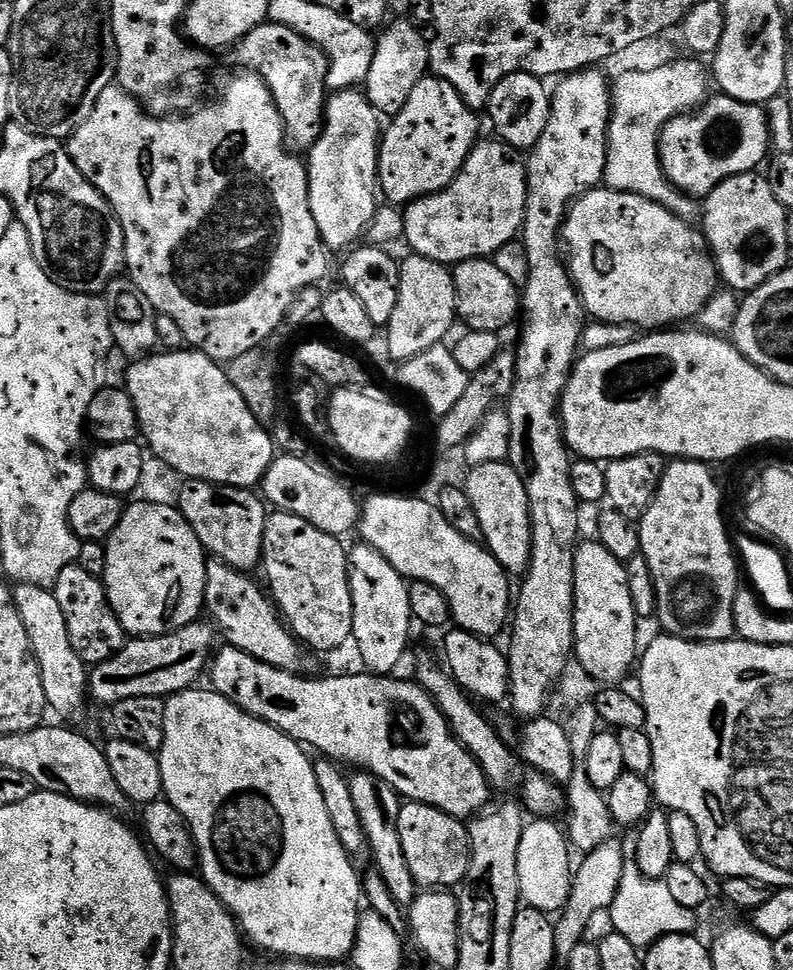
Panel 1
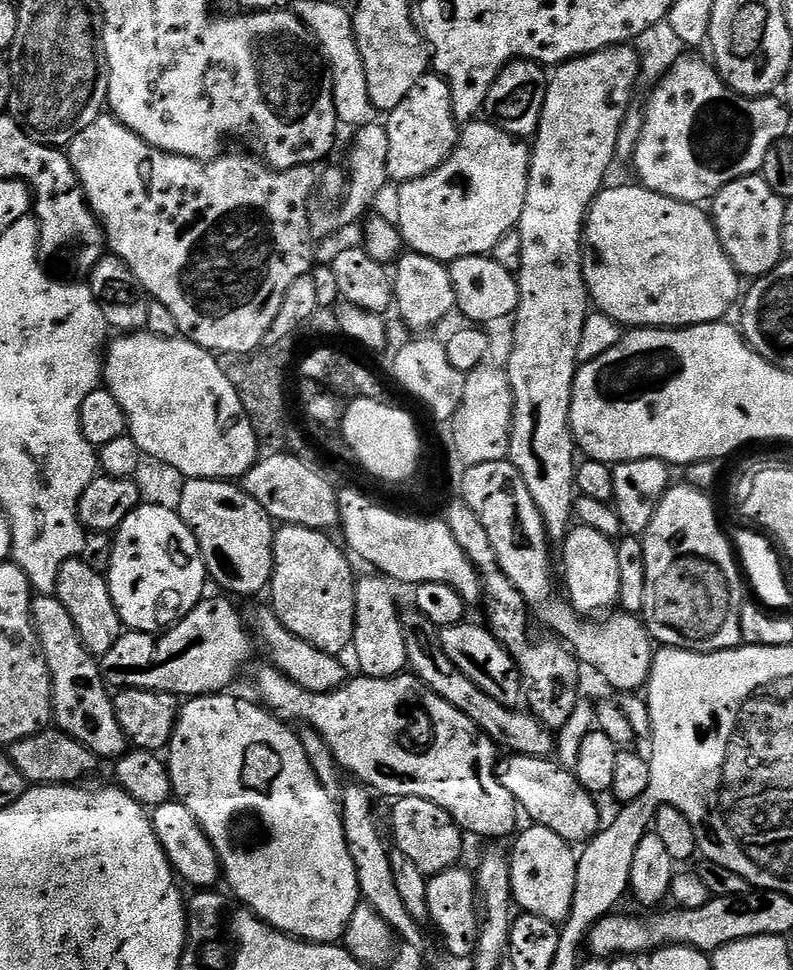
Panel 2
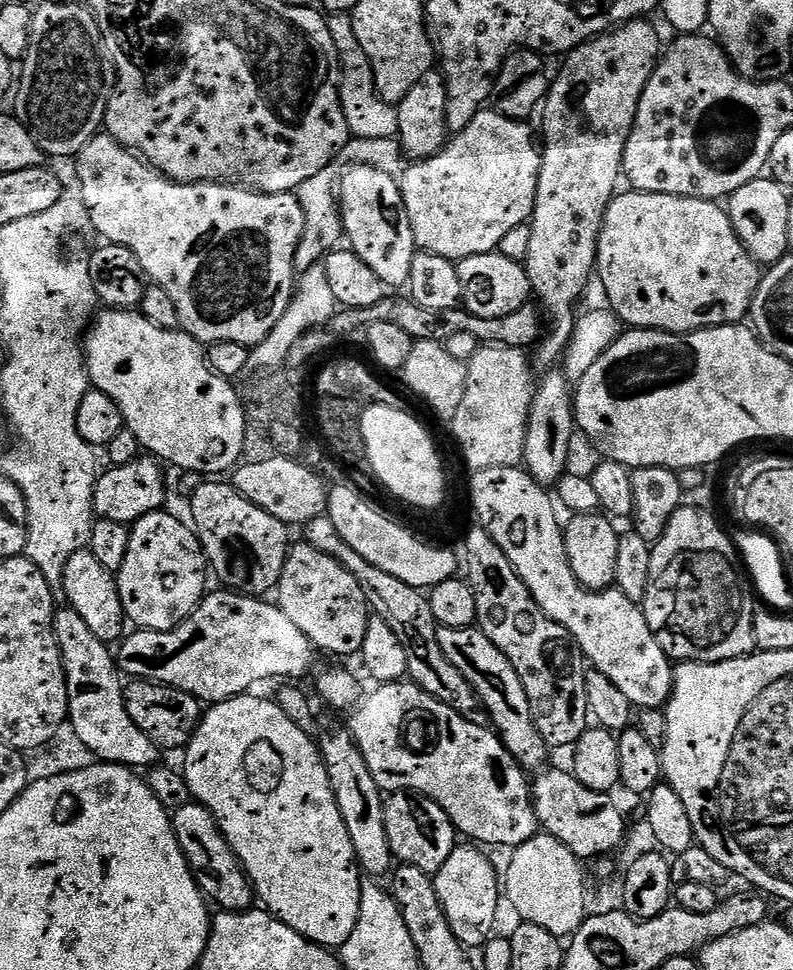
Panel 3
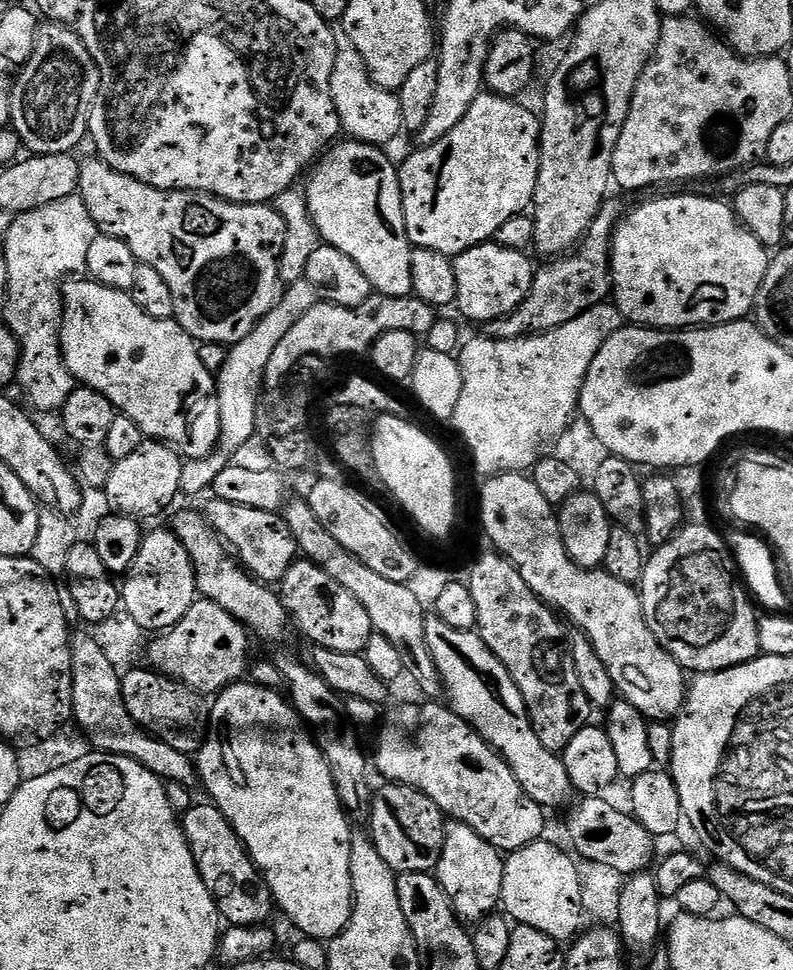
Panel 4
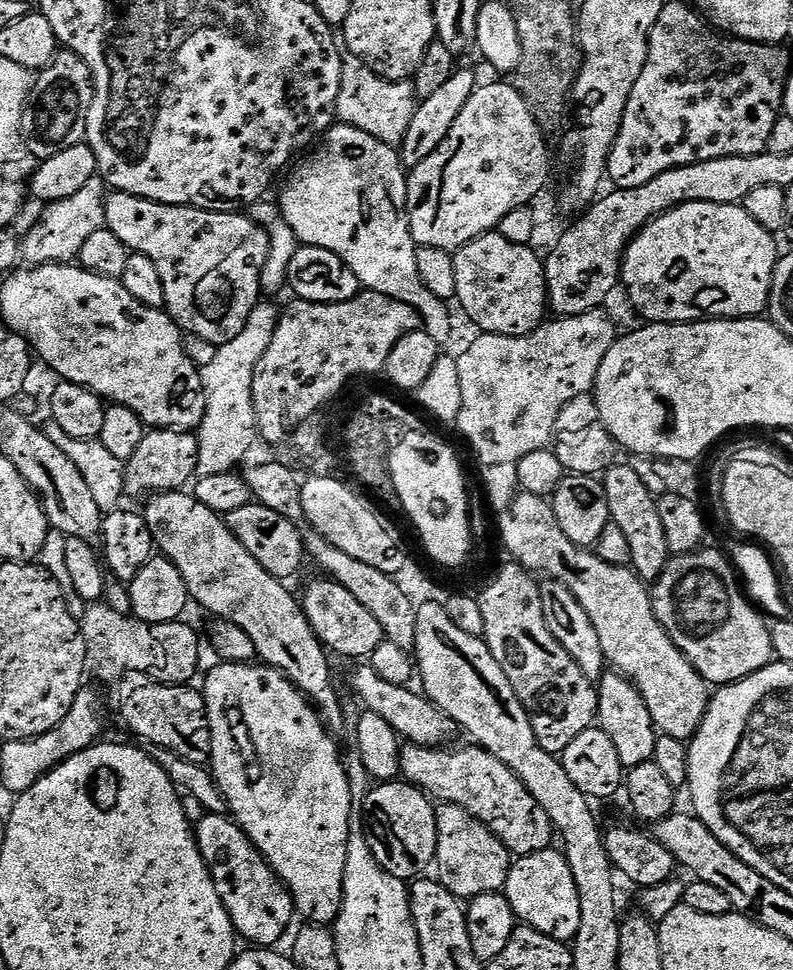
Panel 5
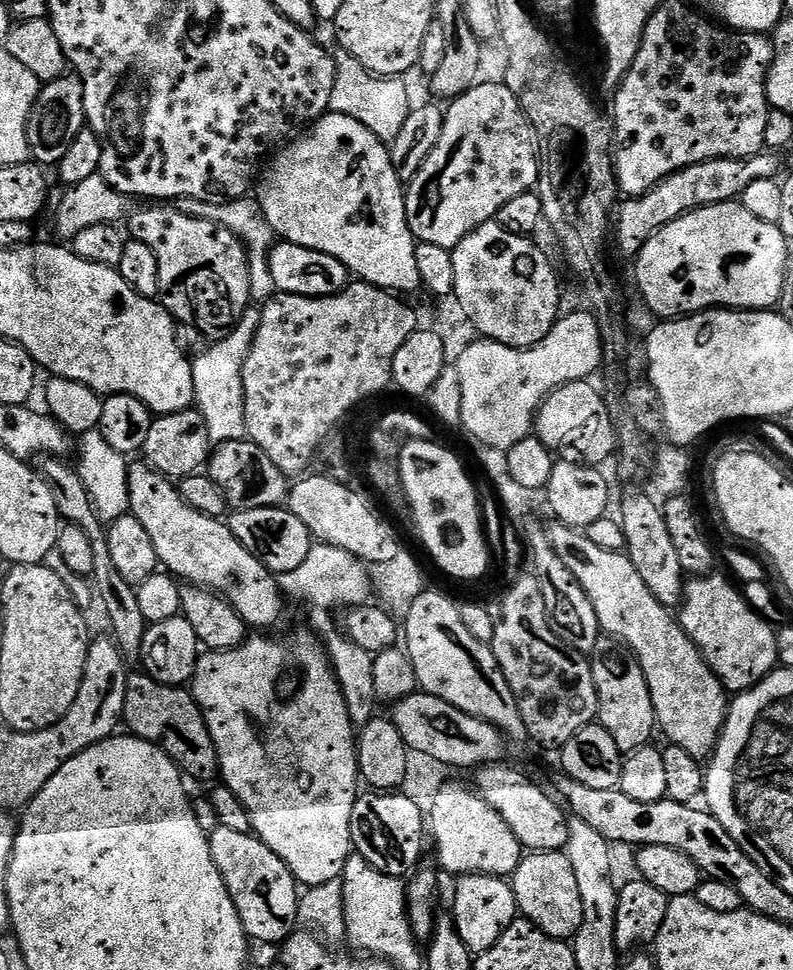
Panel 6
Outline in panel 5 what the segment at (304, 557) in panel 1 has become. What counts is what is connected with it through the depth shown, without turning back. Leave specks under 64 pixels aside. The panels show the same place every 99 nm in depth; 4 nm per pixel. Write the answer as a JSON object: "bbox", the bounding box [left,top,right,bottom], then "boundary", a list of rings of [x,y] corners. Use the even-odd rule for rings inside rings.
{"bbox":[302,578,384,658],"boundary":[[[319,578],[302,595],[302,607],[314,634],[329,653],[337,652],[340,656],[360,656],[356,658],[371,658],[374,650],[384,643],[384,631],[378,626],[378,618],[346,590],[346,586],[331,578]]]}

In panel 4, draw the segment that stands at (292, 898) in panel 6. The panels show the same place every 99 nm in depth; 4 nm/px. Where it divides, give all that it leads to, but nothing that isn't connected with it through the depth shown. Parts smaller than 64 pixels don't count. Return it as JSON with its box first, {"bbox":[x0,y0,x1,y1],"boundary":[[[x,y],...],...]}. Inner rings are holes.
{"bbox":[182,803,274,928],"boundary":[[[193,803],[192,809],[182,816],[184,837],[190,846],[190,854],[194,854],[202,882],[206,882],[206,890],[210,890],[216,899],[220,915],[229,925],[237,928],[263,925],[267,921],[264,919],[274,912],[274,901],[268,883],[256,869],[255,862],[228,819],[216,809],[215,804],[203,803]]]}

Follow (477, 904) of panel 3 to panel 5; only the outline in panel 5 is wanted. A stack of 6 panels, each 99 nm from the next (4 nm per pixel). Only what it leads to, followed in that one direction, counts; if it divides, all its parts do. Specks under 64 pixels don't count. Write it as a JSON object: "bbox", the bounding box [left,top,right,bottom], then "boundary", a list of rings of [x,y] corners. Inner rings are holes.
{"bbox":[434,803,514,902],"boundary":[[[441,803],[436,809],[436,821],[438,850],[434,872],[440,884],[464,902],[471,902],[482,894],[500,892],[514,863],[514,857],[505,844],[482,821],[475,820],[457,804]]]}

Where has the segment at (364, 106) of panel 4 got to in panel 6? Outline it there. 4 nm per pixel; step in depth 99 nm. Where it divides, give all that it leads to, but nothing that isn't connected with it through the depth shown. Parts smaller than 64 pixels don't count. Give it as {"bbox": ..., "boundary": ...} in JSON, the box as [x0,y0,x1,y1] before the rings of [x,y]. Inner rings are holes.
{"bbox":[330,47,414,145],"boundary":[[[337,47],[334,52],[336,77],[334,78],[334,94],[330,94],[330,109],[338,114],[346,114],[346,118],[354,118],[354,122],[362,122],[370,134],[378,137],[383,144],[392,145],[398,138],[402,126],[406,126],[406,118],[412,113],[414,101],[408,97],[408,88],[400,78],[391,76],[375,76],[358,58],[354,58],[344,48]]]}

